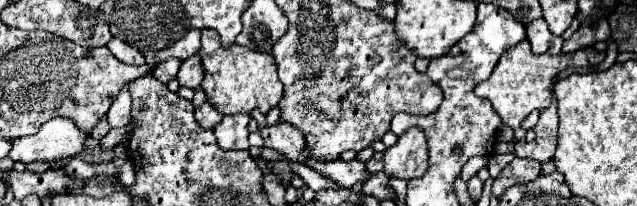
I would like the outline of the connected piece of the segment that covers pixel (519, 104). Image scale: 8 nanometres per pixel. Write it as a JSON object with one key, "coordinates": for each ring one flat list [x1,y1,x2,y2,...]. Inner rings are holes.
{"coordinates":[[523,40,503,54,503,58,495,66,491,78,475,86,475,94,481,98,487,98,493,104,493,108,501,116,503,124,511,126,513,130,519,130,521,122,527,114,531,114,533,110,543,110,543,108,551,106,551,82,559,72,563,72,569,66,585,66,585,68,595,66,597,54,599,54,597,48,585,48,585,50,573,52,573,54,557,54,557,56,539,54,537,56,531,52,529,42]]}

